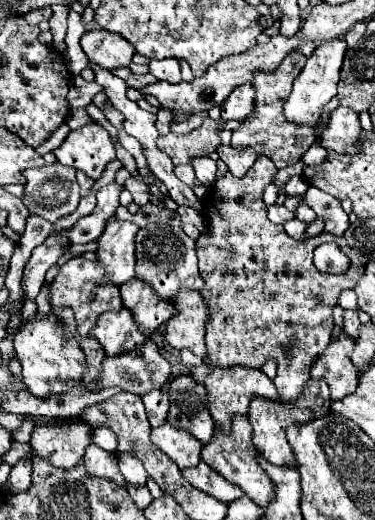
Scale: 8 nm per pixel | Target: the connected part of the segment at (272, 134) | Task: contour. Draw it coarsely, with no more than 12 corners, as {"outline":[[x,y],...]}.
{"outline":[[293,52],[253,80],[255,112],[233,130],[277,168],[297,164],[313,138],[297,142],[281,106],[307,58]]}

